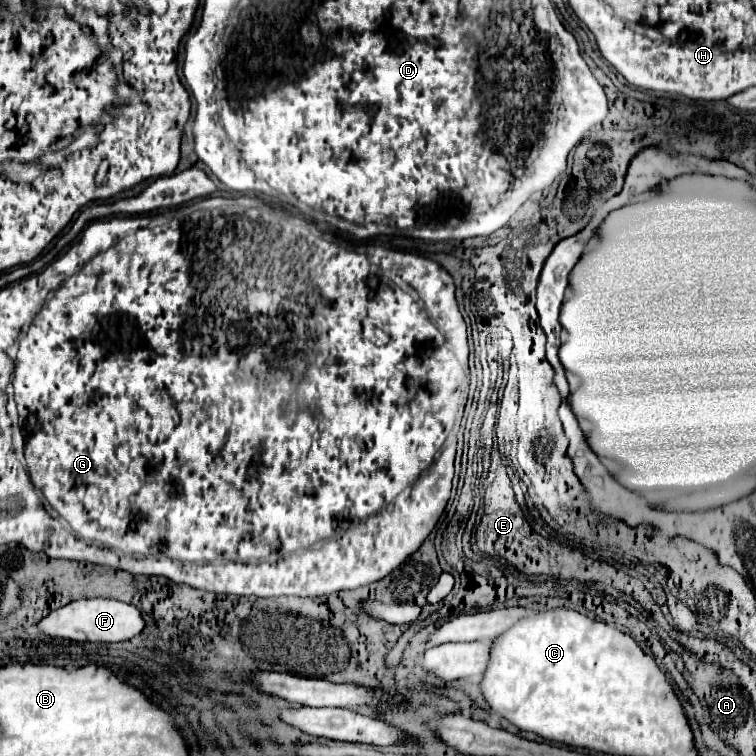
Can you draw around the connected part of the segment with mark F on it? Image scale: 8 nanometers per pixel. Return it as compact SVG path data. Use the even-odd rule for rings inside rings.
M81 598L75 602L65 604L63 608L53 610L49 616L37 622L37 630L51 638L65 638L75 642L121 642L131 640L143 630L143 618L139 610L131 604L119 600L105 600L105 598Z

